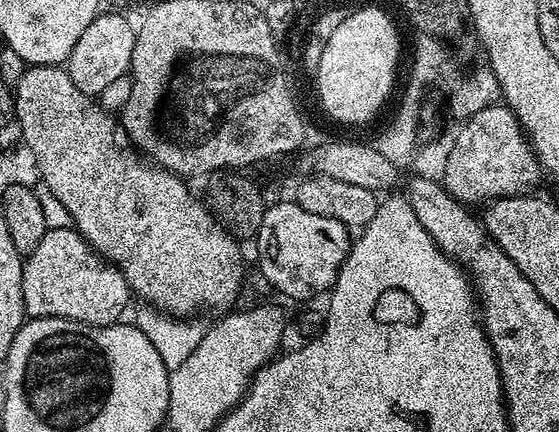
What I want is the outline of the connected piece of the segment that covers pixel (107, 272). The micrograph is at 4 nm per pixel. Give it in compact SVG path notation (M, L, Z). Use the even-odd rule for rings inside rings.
M72 227L46 228L35 251L24 258L21 286L26 314L34 317L62 317L84 325L116 325L131 297L129 284L118 269L97 256Z

